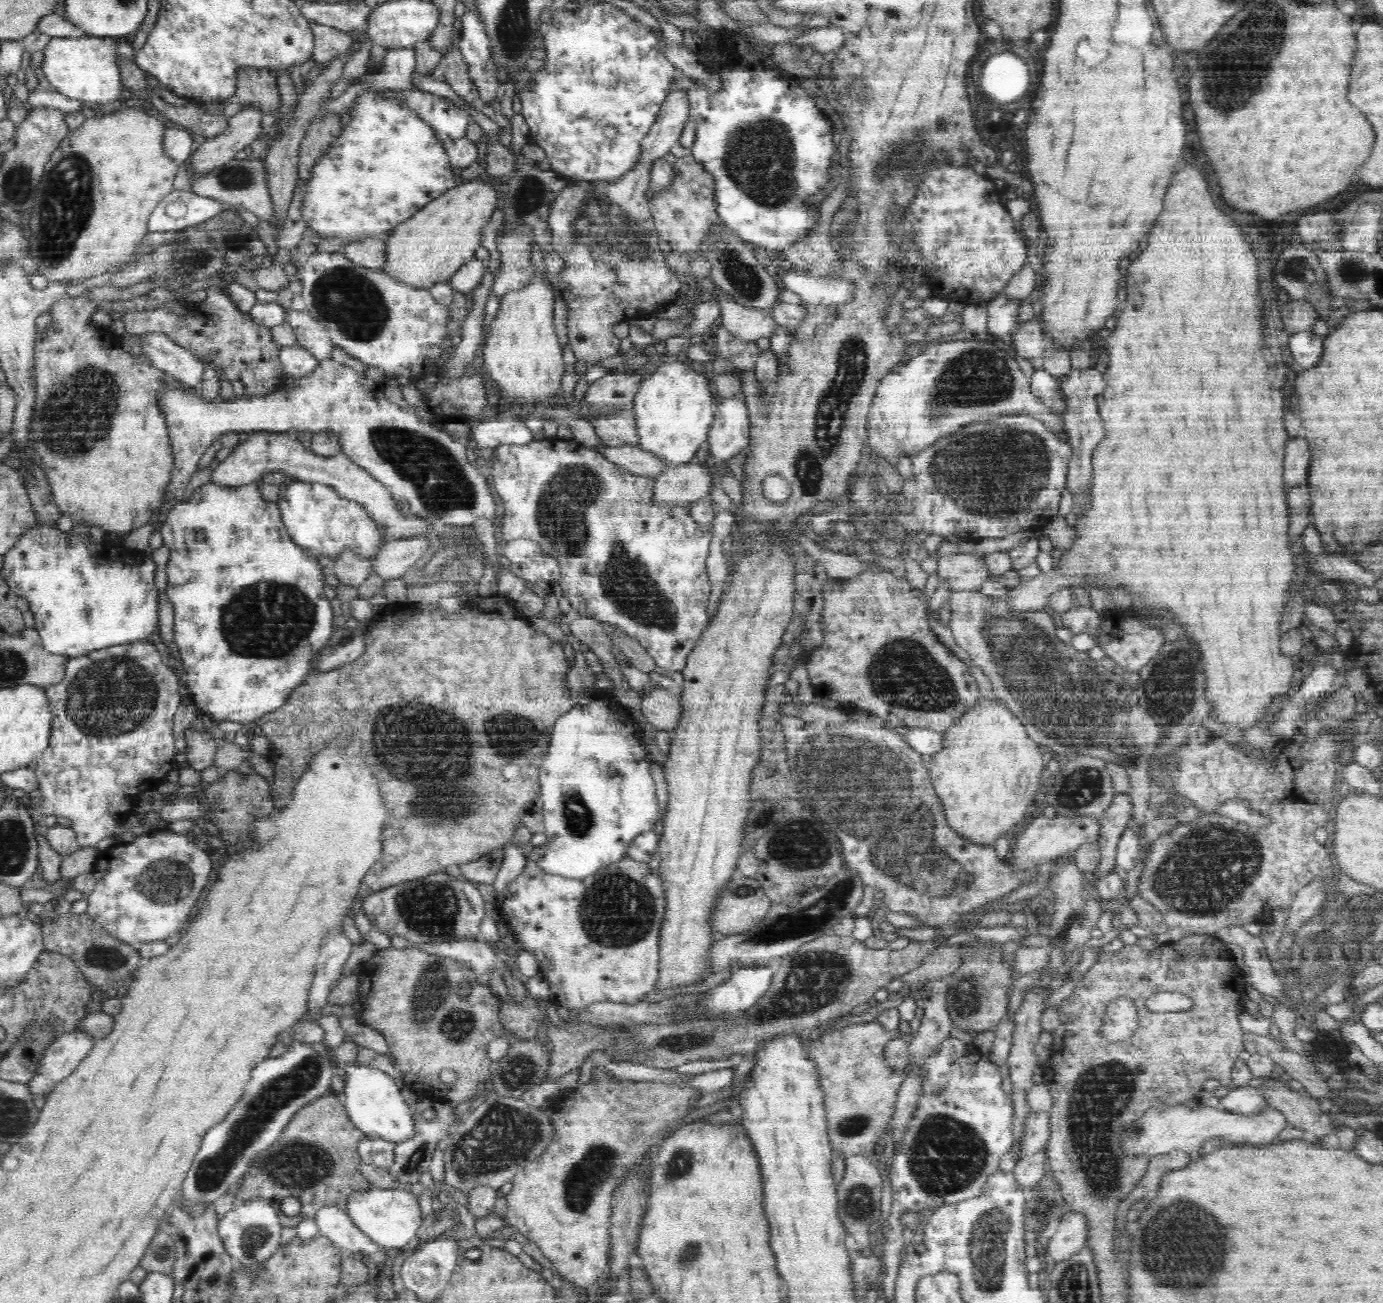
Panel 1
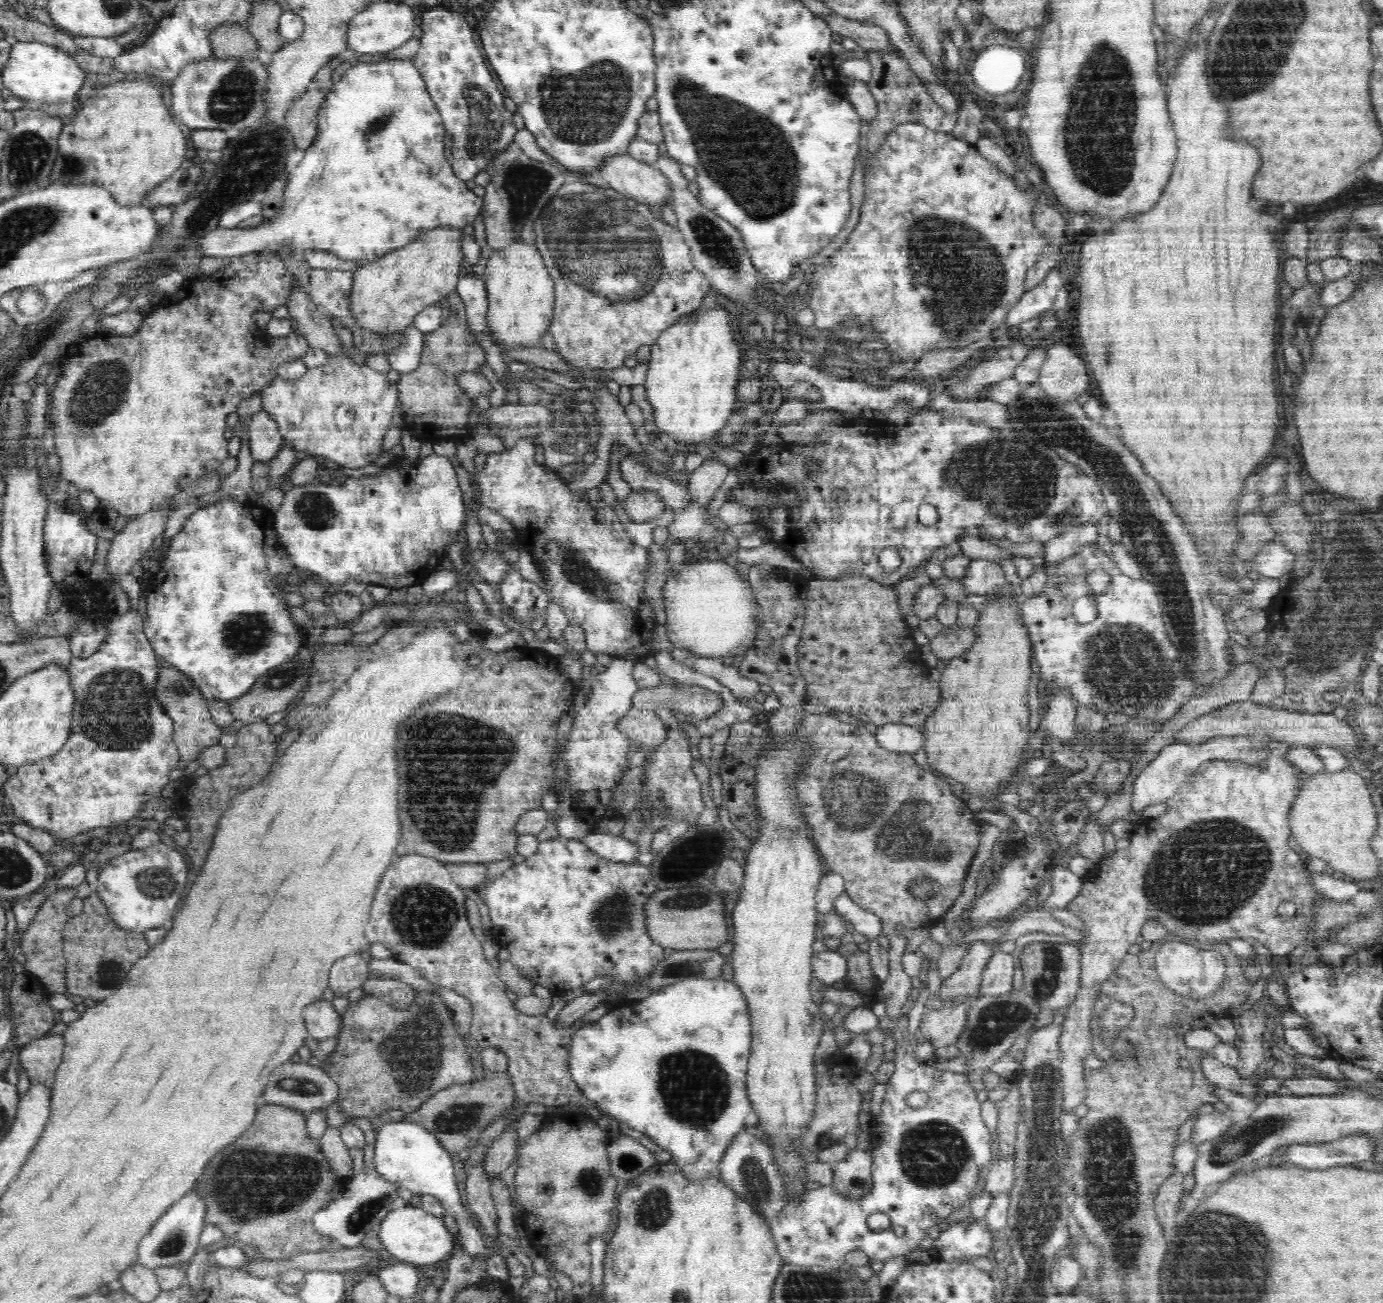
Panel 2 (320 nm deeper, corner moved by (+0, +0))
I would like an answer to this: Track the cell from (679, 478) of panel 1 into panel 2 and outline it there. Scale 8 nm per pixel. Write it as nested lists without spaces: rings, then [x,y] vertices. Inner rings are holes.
[[[651,490],[632,491],[621,507],[630,521],[636,523],[648,523],[666,510],[662,499]]]

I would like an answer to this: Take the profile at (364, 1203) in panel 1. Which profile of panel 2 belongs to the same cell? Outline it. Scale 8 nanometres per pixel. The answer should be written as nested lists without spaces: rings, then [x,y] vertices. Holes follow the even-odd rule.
[[[398,1204],[381,1222],[377,1230],[382,1244],[399,1261],[408,1262],[422,1268],[435,1268],[441,1260],[447,1259],[454,1252],[454,1236],[444,1225],[442,1217],[436,1217],[422,1209],[421,1205]]]

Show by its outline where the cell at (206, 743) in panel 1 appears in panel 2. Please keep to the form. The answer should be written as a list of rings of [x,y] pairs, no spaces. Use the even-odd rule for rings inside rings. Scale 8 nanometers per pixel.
[[[164,667],[160,669],[160,675],[154,683],[154,698],[164,711],[174,721],[174,737],[176,746],[179,748],[181,760],[196,760],[200,758],[205,748],[218,745],[222,728],[212,721],[209,713],[209,703],[204,695],[200,694],[192,679],[186,677],[176,667]]]

